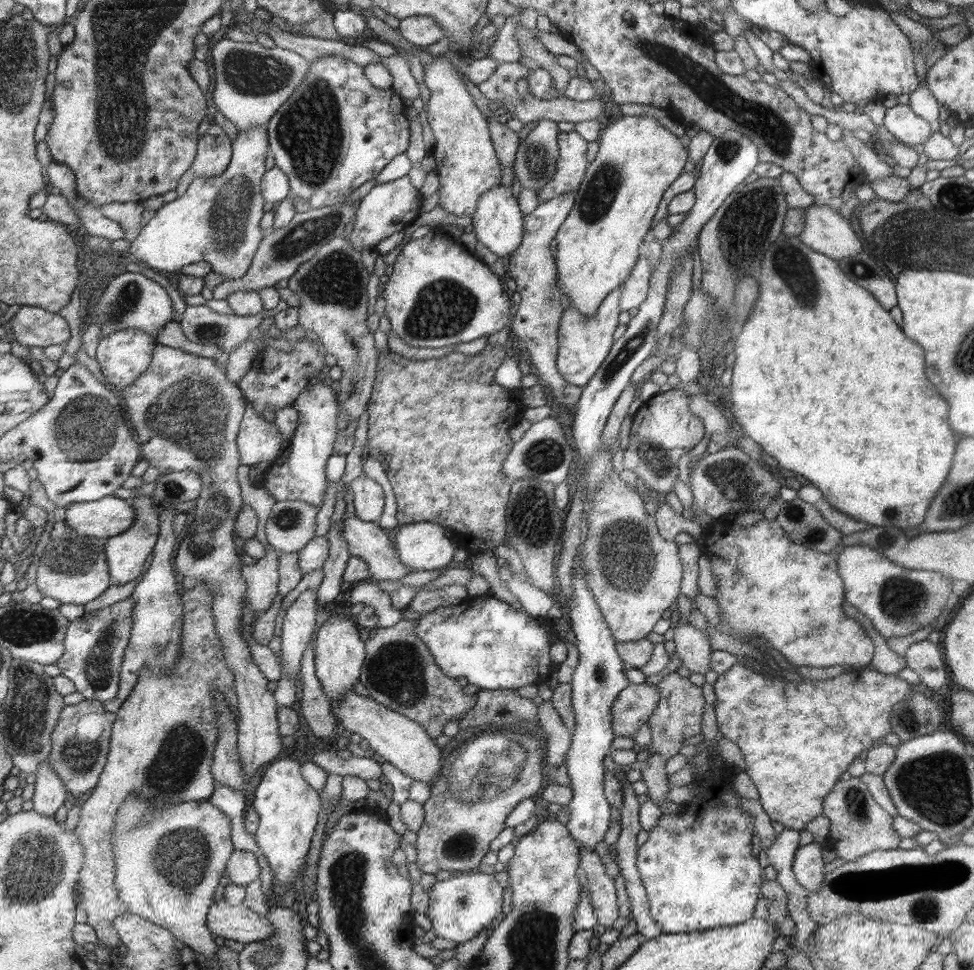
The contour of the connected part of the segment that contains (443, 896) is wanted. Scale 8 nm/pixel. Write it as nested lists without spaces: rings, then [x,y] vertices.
[[[453,873],[450,879],[436,881],[429,890],[429,911],[432,929],[437,936],[458,944],[478,936],[492,920],[502,912],[502,886],[494,880],[494,875],[480,874],[476,878],[468,878],[465,873]]]

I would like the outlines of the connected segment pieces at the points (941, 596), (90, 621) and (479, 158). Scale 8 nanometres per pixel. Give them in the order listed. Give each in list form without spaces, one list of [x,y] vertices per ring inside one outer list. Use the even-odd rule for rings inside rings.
[[[846,546],[840,552],[837,562],[840,566],[841,577],[845,581],[845,599],[858,608],[872,622],[878,634],[886,640],[913,635],[914,632],[928,627],[940,616],[940,610],[944,608],[944,604],[948,602],[952,594],[950,579],[940,573],[898,566],[886,558],[885,554],[872,550],[870,546]]]
[[[128,597],[121,603],[103,608],[102,610],[80,611],[79,616],[73,620],[67,637],[67,651],[58,663],[62,669],[62,674],[71,678],[88,700],[99,700],[103,703],[108,702],[119,696],[122,686],[122,661],[125,660],[126,648],[129,647],[130,636],[133,635],[134,599]]]
[[[457,56],[434,58],[424,70],[424,84],[430,89],[427,119],[436,138],[432,152],[440,181],[439,205],[456,216],[472,216],[482,195],[500,184],[500,164],[494,154],[486,118],[476,108],[462,78],[465,66]]]

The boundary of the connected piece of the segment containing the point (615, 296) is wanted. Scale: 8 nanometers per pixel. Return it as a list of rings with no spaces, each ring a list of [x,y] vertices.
[[[622,287],[614,291],[602,302],[596,315],[583,317],[576,309],[566,308],[561,316],[558,337],[557,367],[562,378],[570,384],[585,387],[589,380],[597,374],[604,358],[608,356],[608,350],[614,342],[614,330],[618,326],[618,314],[620,314]]]

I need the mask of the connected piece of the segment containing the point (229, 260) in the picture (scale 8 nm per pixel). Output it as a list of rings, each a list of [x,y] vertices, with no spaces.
[[[264,125],[254,126],[248,130],[239,130],[239,135],[233,138],[233,159],[229,167],[220,176],[200,176],[197,179],[193,179],[190,182],[189,190],[182,198],[177,198],[174,201],[165,203],[162,207],[158,209],[156,216],[150,219],[150,221],[144,225],[142,232],[138,235],[136,240],[131,241],[131,247],[128,249],[126,254],[134,254],[138,258],[138,262],[144,266],[152,268],[154,271],[162,272],[176,272],[176,270],[181,270],[184,266],[189,264],[196,264],[197,262],[208,262],[212,265],[213,272],[218,272],[218,274],[223,274],[226,279],[236,280],[241,279],[242,276],[246,274],[250,266],[253,264],[253,258],[256,254],[258,247],[261,244],[264,234],[262,234],[262,229],[260,228],[260,218],[264,214],[262,206],[264,206],[264,199],[262,194],[260,194],[260,182],[264,178],[266,172],[266,166],[264,166],[264,160],[266,160],[266,152],[268,152],[268,138],[269,131]]]

